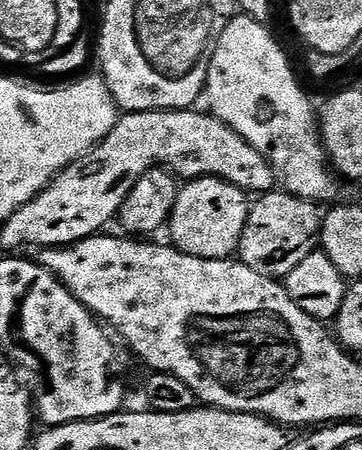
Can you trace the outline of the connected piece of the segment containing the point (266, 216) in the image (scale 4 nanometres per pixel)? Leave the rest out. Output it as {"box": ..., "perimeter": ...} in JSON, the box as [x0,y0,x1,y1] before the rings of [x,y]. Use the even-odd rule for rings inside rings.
{"box":[238,189,326,277],"perimeter":[[[284,189],[273,190],[261,199],[264,200],[251,210],[248,227],[240,238],[238,258],[263,275],[286,277],[307,255],[317,250],[324,234],[326,215],[311,199],[300,199]]]}

